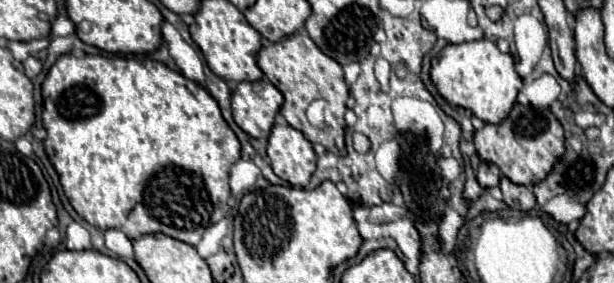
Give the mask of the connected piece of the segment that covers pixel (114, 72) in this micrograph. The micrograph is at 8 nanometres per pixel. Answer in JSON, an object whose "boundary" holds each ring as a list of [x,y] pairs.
{"boundary":[[[63,54],[49,70],[43,88],[43,126],[47,130],[47,138],[45,138],[45,152],[51,160],[51,164],[55,166],[55,170],[59,172],[61,178],[61,186],[71,202],[71,206],[75,208],[75,212],[87,220],[91,226],[99,228],[99,230],[109,230],[109,228],[117,228],[123,234],[127,234],[131,240],[145,236],[145,234],[167,234],[171,238],[177,238],[181,242],[187,242],[191,246],[195,246],[203,232],[217,224],[221,218],[227,216],[227,200],[231,196],[231,188],[229,188],[229,170],[231,166],[241,158],[241,144],[235,136],[235,132],[229,128],[229,124],[223,120],[221,110],[215,102],[215,98],[197,82],[185,78],[181,72],[167,68],[161,62],[155,60],[135,60],[135,58],[121,58],[121,56],[83,56],[77,58],[73,54]]]}

